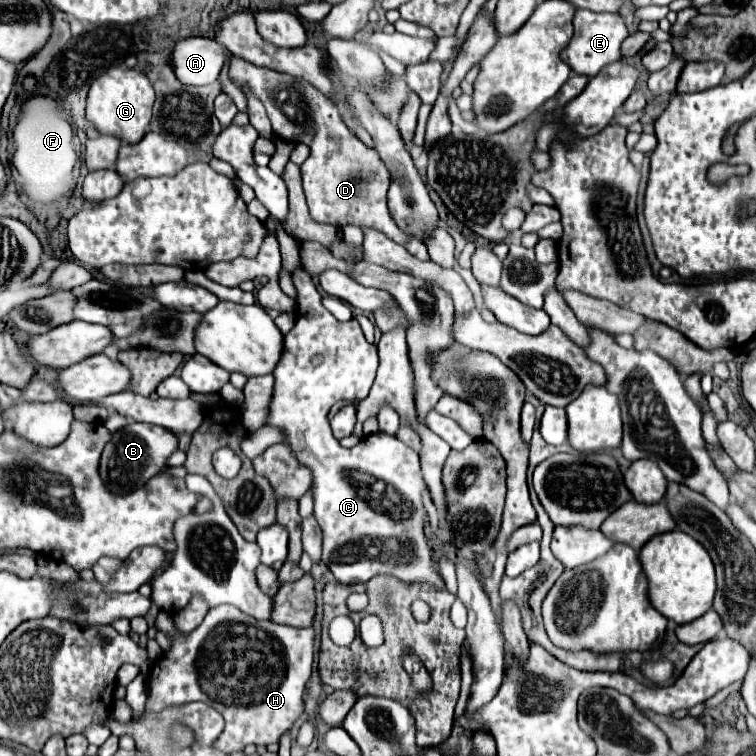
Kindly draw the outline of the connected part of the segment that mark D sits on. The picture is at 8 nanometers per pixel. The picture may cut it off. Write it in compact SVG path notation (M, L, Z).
M231 58L231 80L247 84L257 98L265 104L275 136L285 140L297 140L311 148L309 158L301 164L301 180L307 196L309 214L315 222L325 224L357 224L381 230L397 244L403 244L415 258L429 260L427 248L411 234L399 230L387 210L387 190L391 184L389 172L373 148L367 148L341 120L337 106L315 86L303 82L303 78L291 78L275 70L263 70L243 58Z

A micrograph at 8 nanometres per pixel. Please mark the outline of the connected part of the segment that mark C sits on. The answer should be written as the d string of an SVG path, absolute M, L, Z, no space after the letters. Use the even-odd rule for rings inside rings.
M299 266L291 274L291 278L297 290L295 302L299 320L295 328L285 336L283 358L273 372L275 390L271 398L269 424L281 428L287 434L287 444L291 444L295 458L313 472L313 514L323 530L323 562L343 584L359 584L371 580L377 574L389 574L407 584L419 582L429 584L433 588L441 588L445 586L445 582L433 566L433 558L425 538L427 512L421 498L425 482L421 478L419 456L395 436L381 431L363 438L352 448L344 448L329 430L327 412L335 402L363 400L369 394L377 370L377 346L365 340L361 326L355 318L351 318L349 322L339 322L331 312L323 308L321 294L317 292L311 276L305 272L303 266Z

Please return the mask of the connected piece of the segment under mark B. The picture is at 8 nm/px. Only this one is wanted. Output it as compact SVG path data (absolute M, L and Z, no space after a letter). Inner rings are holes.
M135 422L117 430L111 442L105 446L101 456L101 478L113 494L131 494L141 488L149 478L153 478L167 462L167 458L177 450L179 436L171 430L155 424Z

